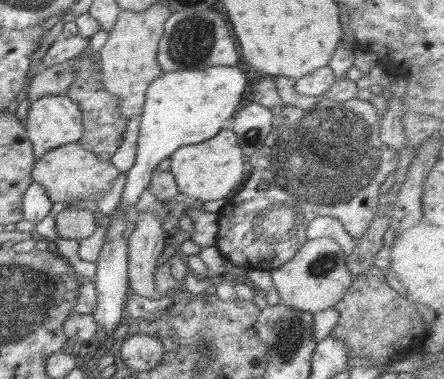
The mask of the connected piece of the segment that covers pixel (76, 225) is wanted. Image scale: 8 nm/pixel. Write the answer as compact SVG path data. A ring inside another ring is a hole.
M63 209L55 217L55 222L59 238L79 240L91 236L97 230L95 217L88 209Z

